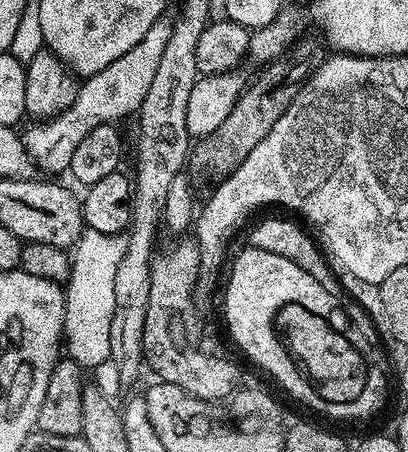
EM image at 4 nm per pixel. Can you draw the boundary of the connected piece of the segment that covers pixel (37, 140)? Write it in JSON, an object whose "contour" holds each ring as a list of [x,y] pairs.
{"contour":[[[160,19],[152,23],[134,45],[127,48],[116,59],[116,63],[106,65],[96,75],[85,78],[79,84],[76,103],[68,107],[58,117],[50,121],[39,121],[31,124],[31,129],[24,133],[26,149],[31,158],[42,165],[47,165],[54,173],[65,174],[72,163],[72,155],[76,146],[92,131],[92,127],[100,127],[111,123],[121,122],[121,117],[137,114],[144,103],[144,95],[148,95],[148,86],[156,76],[160,59],[164,56],[164,49],[168,47],[169,36],[173,33],[173,24],[169,20]]]}

